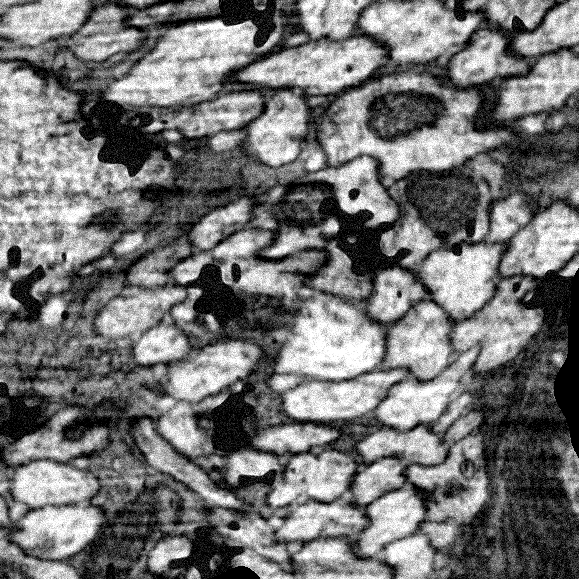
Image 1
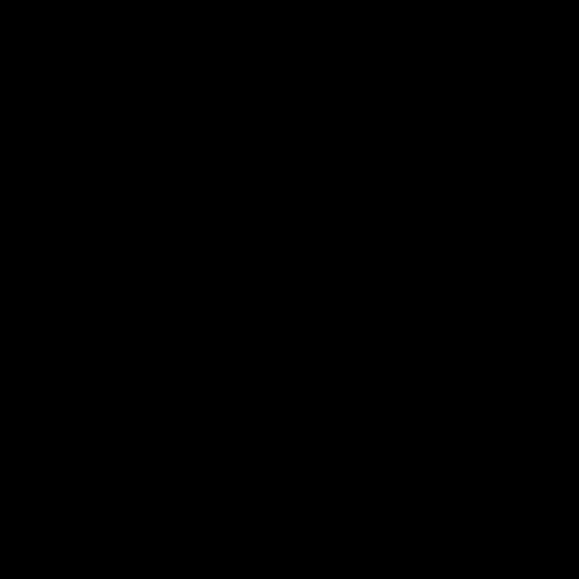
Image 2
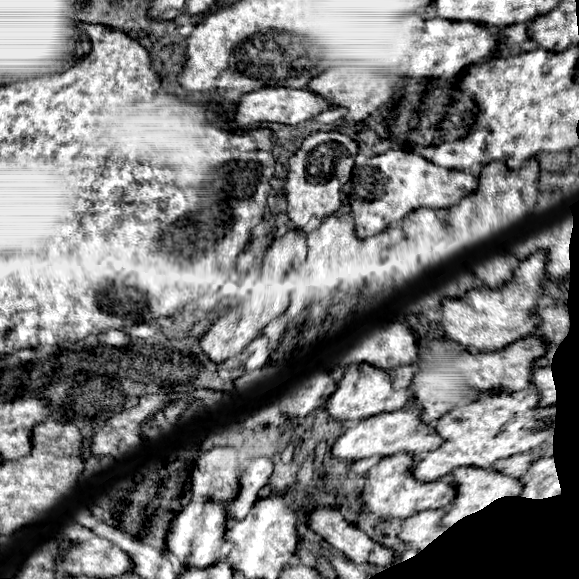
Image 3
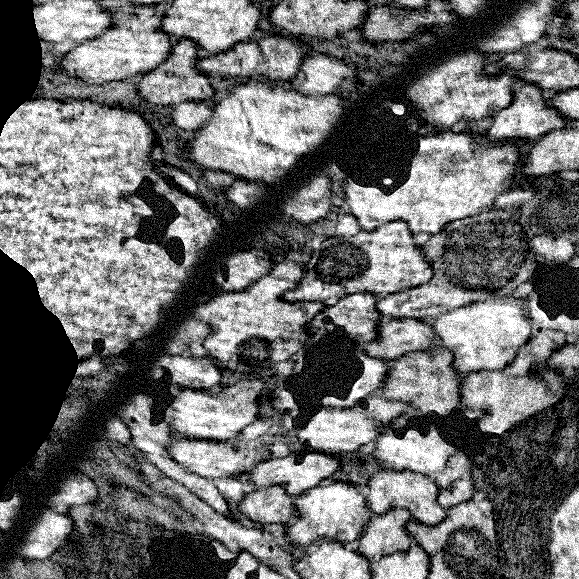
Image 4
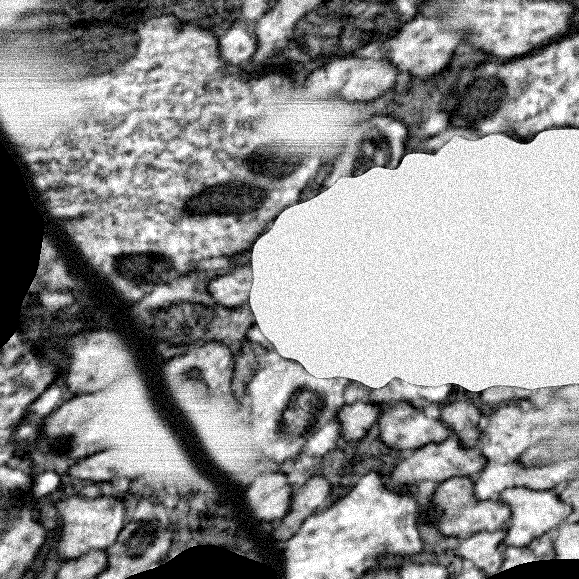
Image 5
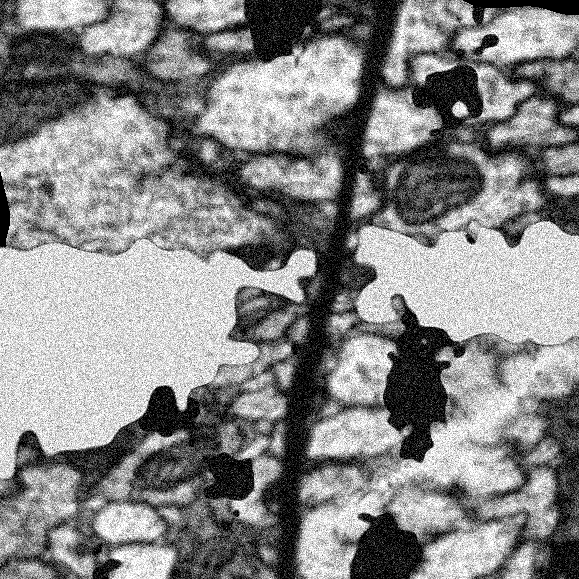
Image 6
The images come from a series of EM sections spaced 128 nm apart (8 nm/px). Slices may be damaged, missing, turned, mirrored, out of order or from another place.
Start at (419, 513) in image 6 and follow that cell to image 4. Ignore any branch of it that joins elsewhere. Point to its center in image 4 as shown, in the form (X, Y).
(389, 534)

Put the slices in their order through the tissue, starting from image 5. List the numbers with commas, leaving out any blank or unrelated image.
5, 3, 6, 1, 4

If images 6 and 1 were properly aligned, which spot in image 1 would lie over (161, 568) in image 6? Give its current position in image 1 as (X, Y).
(111, 518)

